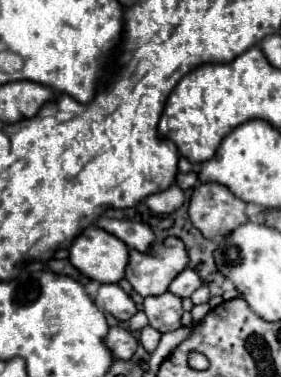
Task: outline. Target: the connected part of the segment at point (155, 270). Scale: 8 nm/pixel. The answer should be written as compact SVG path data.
M178 237L156 241L148 253L130 249L126 279L142 295L162 295L174 277L188 267L188 251Z

